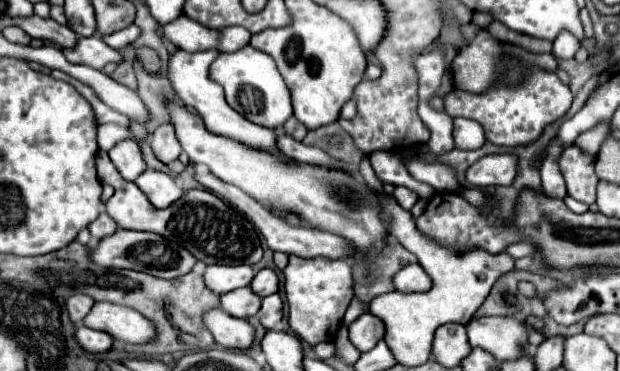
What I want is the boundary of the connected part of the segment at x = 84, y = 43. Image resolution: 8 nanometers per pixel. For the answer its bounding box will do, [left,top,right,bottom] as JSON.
[63,36,121,70]

